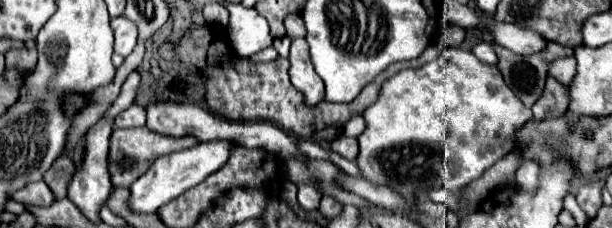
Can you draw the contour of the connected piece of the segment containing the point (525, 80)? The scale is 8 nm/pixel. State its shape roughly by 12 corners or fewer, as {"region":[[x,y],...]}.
{"region":[[548,42],[534,56],[492,44],[506,84],[526,108],[542,96],[548,64],[572,48]]}

